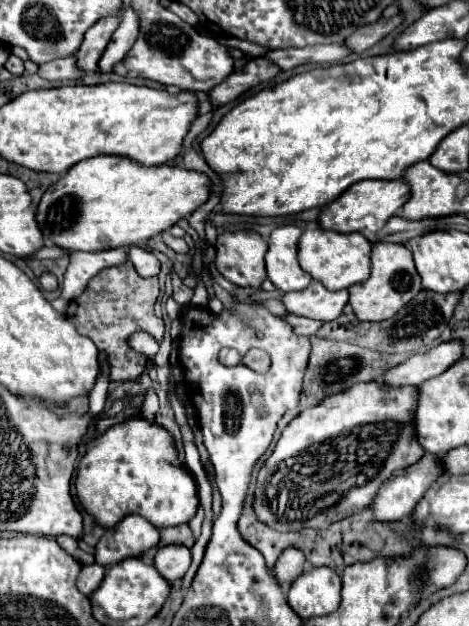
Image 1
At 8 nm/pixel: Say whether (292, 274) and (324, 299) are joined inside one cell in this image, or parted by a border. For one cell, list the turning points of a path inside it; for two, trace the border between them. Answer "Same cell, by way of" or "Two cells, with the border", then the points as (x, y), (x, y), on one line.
Two cells, with the border (281, 294), (292, 291), (305, 290), (305, 288), (309, 287), (309, 284), (312, 282), (312, 280)

